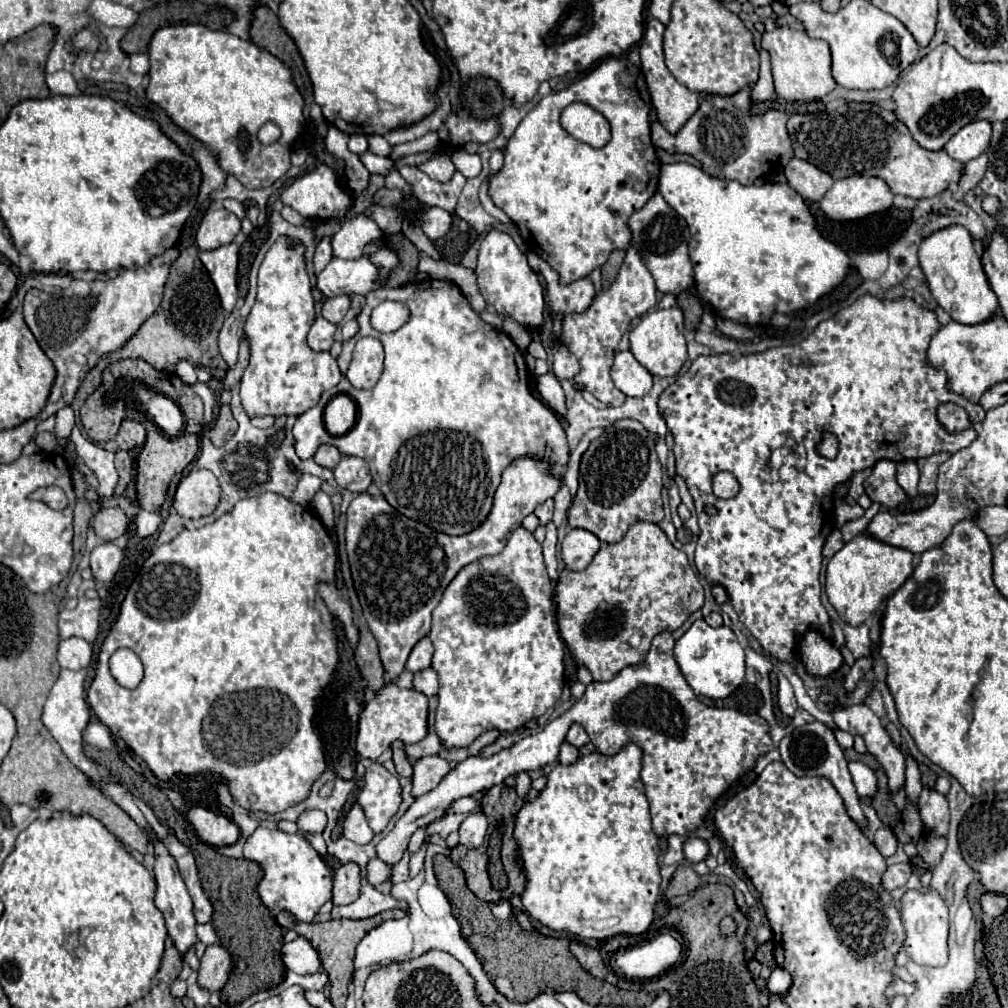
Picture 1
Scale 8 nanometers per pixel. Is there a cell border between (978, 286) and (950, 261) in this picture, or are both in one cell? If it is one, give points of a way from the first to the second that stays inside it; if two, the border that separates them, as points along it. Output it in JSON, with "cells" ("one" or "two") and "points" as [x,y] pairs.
{"cells":"one","points":[[963,276]]}

